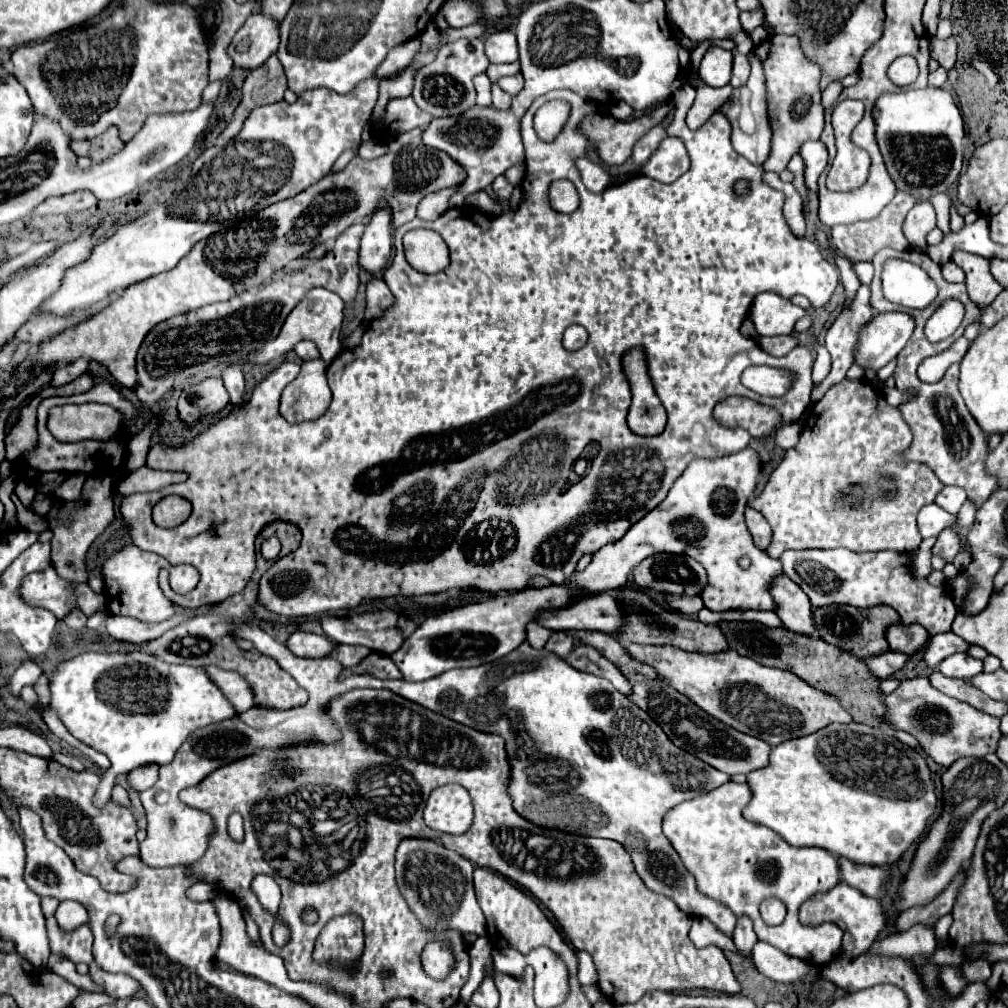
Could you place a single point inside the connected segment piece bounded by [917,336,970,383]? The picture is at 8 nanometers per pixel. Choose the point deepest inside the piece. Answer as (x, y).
(932, 370)

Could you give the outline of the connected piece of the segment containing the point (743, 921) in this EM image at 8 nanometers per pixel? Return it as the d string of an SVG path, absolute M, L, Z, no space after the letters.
M738 916L738 922L736 922L736 928L734 928L734 944L738 946L740 952L744 952L746 956L750 956L750 950L752 946L756 944L756 934L752 930L752 920L748 916Z

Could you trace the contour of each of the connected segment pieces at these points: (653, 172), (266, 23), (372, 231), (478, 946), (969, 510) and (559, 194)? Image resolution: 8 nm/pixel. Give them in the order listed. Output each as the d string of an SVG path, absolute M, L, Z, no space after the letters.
M668 136L664 142L660 142L656 154L642 166L642 174L648 178L654 178L658 182L674 182L690 168L690 156L680 138Z
M252 14L236 32L228 52L242 68L258 68L264 64L280 44L280 22L270 14Z
M382 204L366 224L366 232L362 236L362 246L360 246L360 266L370 274L382 272L390 260L392 252L390 220L392 220L392 210L388 204Z
M479 937L470 946L470 978L468 978L468 982L464 984L464 988L460 992L462 1004L468 1004L470 1002L472 994L476 992L476 988L484 980L484 974L486 972L494 972L492 949L493 945L488 937Z
M966 500L964 506L958 512L958 524L960 526L972 526L974 520L976 520L974 516L976 516L976 504L970 502L970 500Z
M556 180L548 188L548 200L556 212L570 214L578 208L578 192L572 182Z

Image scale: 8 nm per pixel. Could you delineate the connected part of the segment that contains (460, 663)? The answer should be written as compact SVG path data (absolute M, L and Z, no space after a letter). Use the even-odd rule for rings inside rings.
M744 448L736 454L722 456L722 458L694 458L690 462L690 466L684 470L684 474L674 482L668 496L652 512L648 512L640 522L636 522L628 530L628 534L624 534L624 538L620 538L620 542L612 542L612 544L602 546L594 554L590 566L584 572L576 570L568 580L564 580L558 586L552 584L548 588L526 588L526 590L520 590L512 596L500 596L500 598L492 598L492 600L484 600L484 602L470 602L466 606L430 616L418 626L418 630L410 638L404 640L402 648L396 650L390 658L400 668L404 678L408 678L412 682L420 682L420 680L440 676L442 672L452 670L452 668L470 668L470 666L482 666L482 664L496 662L502 656L516 650L526 640L526 624L532 622L540 610L566 608L572 602L580 600L582 596L620 590L620 586L626 584L632 566L636 562L644 560L648 554L654 554L654 552L682 552L682 554L692 556L694 560L698 560L706 568L708 584L700 592L700 598L704 600L704 606L708 610L714 610L714 612L726 612L726 610L768 610L768 612L774 612L776 602L770 594L770 588L772 588L774 580L784 574L782 564L780 564L780 560L770 558L764 550L754 546L752 536L750 536L746 522L744 522L744 506L746 506L748 498L752 496L752 492L756 490L758 474L760 474L760 458L752 448ZM740 556L752 558L752 566L748 570L742 570L738 566Z

